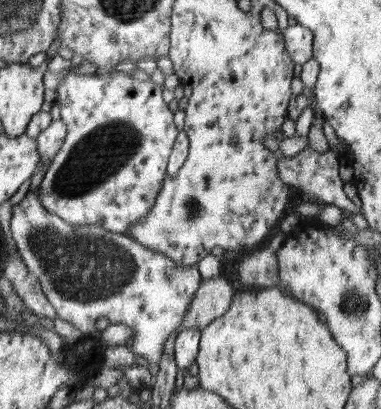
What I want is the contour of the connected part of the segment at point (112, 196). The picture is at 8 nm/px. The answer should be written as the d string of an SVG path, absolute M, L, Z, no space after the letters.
M69 70L55 90L55 103L59 104L61 120L67 125L66 140L51 160L38 192L43 206L71 226L99 224L105 230L126 234L135 222L150 214L163 189L169 154L177 136L173 112L163 102L164 88L151 79L141 81L130 75L122 71L77 75Z

